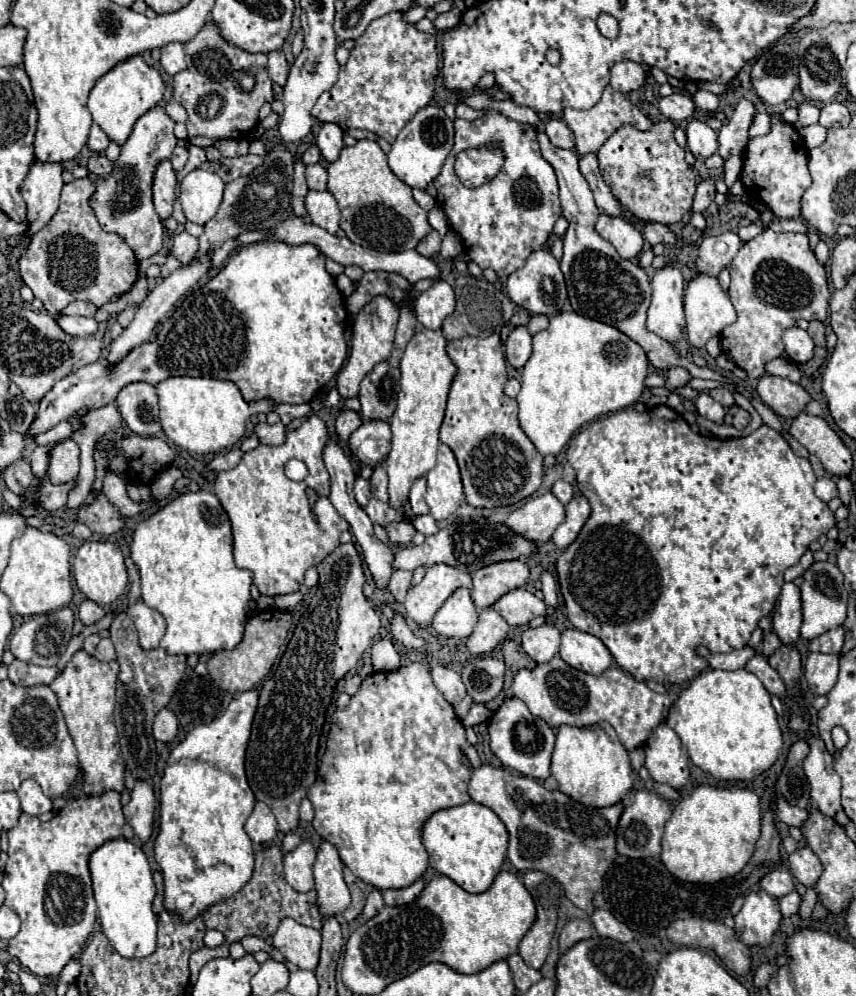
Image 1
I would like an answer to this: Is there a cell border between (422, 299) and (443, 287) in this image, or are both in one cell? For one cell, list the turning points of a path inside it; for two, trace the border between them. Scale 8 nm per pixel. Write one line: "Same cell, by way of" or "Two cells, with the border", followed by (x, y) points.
Same cell, by way of (426, 303)

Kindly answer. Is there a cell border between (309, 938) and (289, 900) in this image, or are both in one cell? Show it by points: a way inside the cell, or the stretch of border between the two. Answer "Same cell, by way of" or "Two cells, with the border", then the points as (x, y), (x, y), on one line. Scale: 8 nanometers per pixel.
Two cells, with the border (270, 940), (277, 931), (279, 924), (285, 918), (292, 918), (295, 922), (303, 924), (303, 926), (320, 930)

